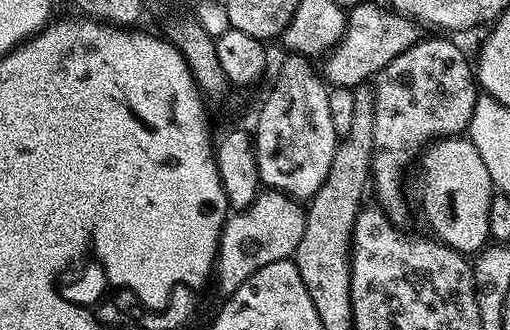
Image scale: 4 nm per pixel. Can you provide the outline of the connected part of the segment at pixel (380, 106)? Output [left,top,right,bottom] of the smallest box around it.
[371,39,479,225]

